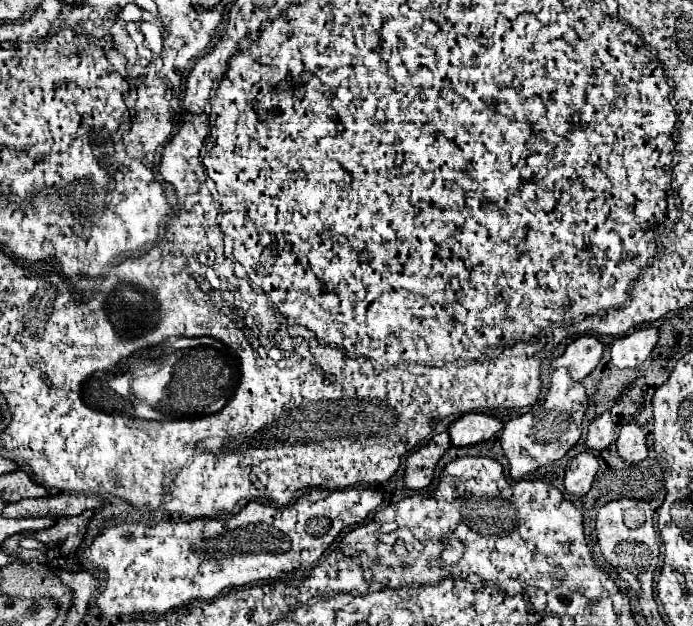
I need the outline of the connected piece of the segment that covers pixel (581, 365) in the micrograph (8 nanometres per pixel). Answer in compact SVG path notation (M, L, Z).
M579 336L567 346L563 356L553 362L553 368L565 366L571 372L573 380L583 380L599 366L603 348L603 342L599 342L595 336Z

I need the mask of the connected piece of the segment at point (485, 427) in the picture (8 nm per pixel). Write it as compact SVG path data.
M463 414L449 426L453 446L471 446L489 440L503 428L503 422L491 414Z

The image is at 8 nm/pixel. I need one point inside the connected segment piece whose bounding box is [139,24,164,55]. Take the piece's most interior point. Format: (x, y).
(153, 36)

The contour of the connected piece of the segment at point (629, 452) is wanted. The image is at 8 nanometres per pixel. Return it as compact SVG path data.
M625 424L617 438L617 452L627 462L641 462L647 458L647 440L639 426Z

